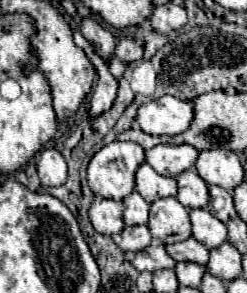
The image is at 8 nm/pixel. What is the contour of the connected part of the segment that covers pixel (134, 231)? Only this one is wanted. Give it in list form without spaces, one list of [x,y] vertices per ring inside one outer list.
[[[125,226],[121,232],[119,248],[123,252],[141,252],[151,244],[151,234],[147,226]]]

